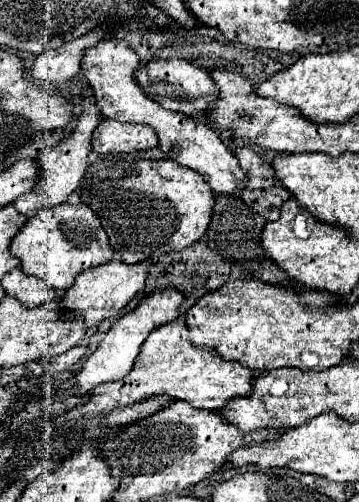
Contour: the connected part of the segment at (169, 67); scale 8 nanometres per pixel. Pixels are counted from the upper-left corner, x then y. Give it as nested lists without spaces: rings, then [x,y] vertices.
[[[157,59],[147,61],[145,67],[135,71],[135,79],[147,97],[157,101],[163,109],[185,113],[187,117],[205,115],[205,107],[217,101],[217,85],[209,77],[209,73],[197,65],[191,65],[183,59]]]

